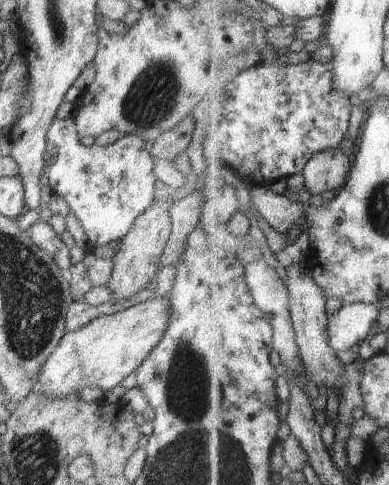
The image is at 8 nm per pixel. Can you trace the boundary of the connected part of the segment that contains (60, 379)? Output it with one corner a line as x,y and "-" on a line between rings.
151,295
143,303
113,315
101,316
77,331
65,332
51,357
41,367
33,388
38,388
43,395
55,397
79,393
85,387
111,391
128,375
135,373
139,364
159,345
169,325
169,315
171,309
166,297

